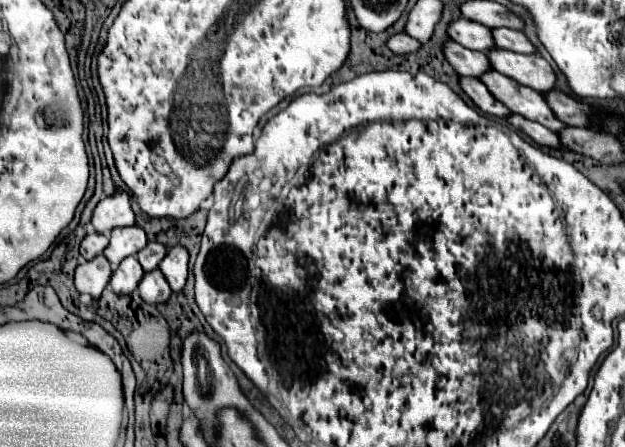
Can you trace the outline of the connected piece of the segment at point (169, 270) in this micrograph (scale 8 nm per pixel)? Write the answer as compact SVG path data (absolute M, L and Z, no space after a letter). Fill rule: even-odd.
M175 245L167 249L165 259L159 263L161 273L165 275L171 291L181 291L185 287L187 281L187 261L189 261L189 253L185 247Z

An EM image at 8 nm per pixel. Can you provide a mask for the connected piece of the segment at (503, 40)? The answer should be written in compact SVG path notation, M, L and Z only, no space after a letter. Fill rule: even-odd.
M499 27L499 29L491 29L491 35L495 41L495 47L499 49L509 49L515 53L535 53L535 47L525 39L521 31Z

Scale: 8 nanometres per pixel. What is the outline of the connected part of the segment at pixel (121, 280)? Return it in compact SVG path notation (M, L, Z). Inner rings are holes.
M127 257L121 261L121 265L113 271L109 285L117 295L129 295L137 289L139 281L143 277L143 269L137 261L137 257Z

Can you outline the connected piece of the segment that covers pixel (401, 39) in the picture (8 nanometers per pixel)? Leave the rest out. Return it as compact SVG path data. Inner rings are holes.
M399 33L399 35L391 35L387 39L387 49L393 51L393 53L413 53L421 47L421 43L415 43L415 39L411 39L409 35L405 33Z

